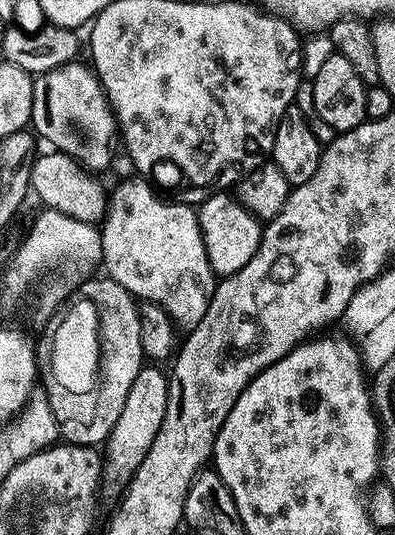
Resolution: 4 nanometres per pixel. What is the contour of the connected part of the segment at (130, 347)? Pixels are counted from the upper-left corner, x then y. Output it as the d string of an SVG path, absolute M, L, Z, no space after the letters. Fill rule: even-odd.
M109 277L102 279L90 279L82 283L76 292L77 298L87 299L98 311L101 339L101 356L99 359L100 370L98 372L98 383L93 388L83 387L78 390L76 383L62 383L62 379L50 379L50 386L45 388L46 399L50 402L52 413L58 422L61 438L68 443L84 443L87 445L102 445L110 438L112 429L120 417L120 409L124 409L124 401L128 401L128 389L132 389L132 381L136 381L136 373L144 366L142 353L142 316L139 304L124 285Z

